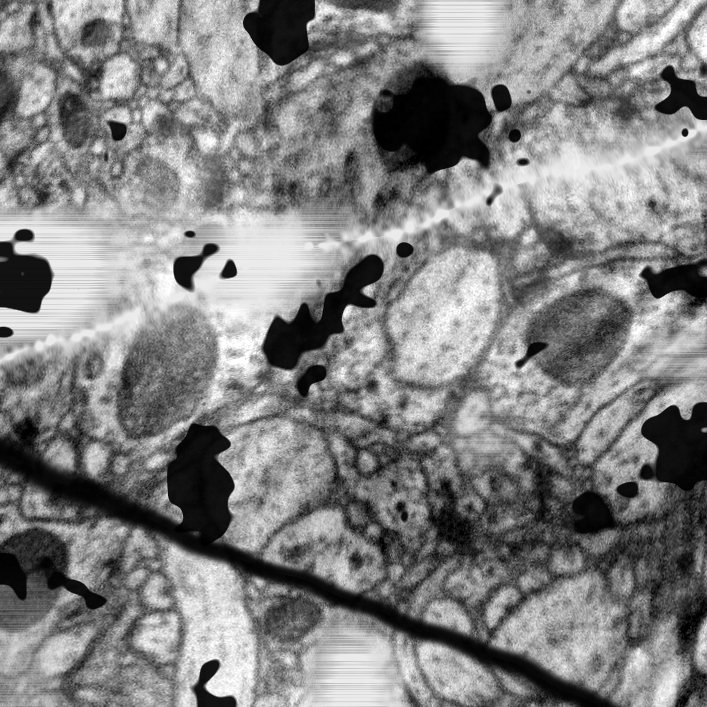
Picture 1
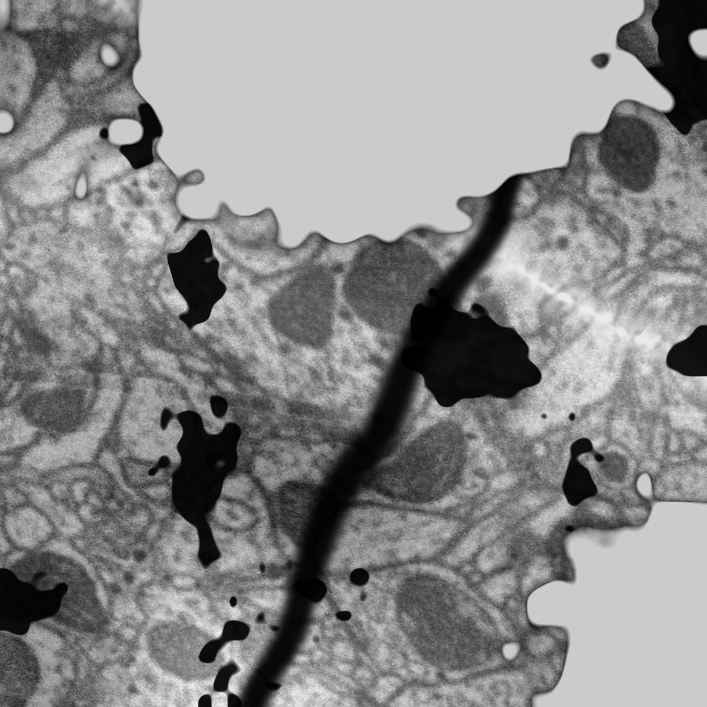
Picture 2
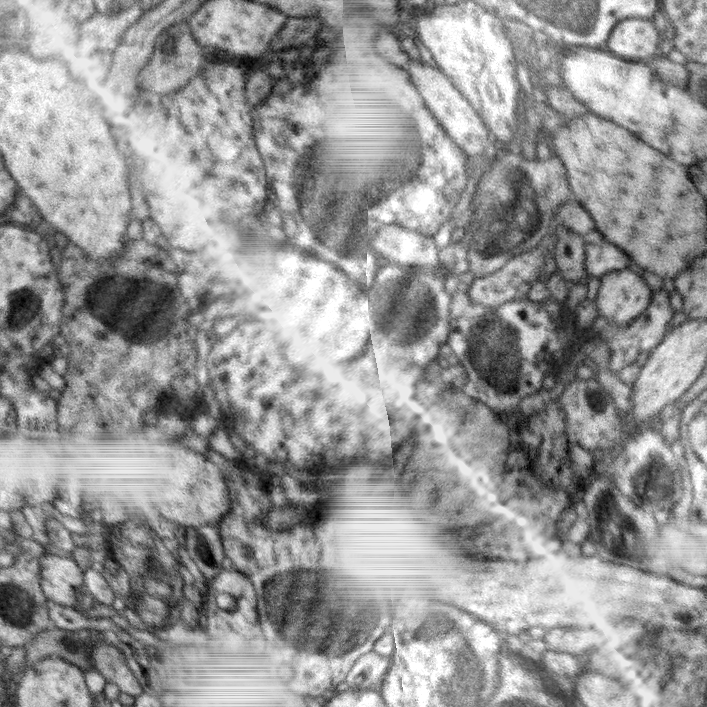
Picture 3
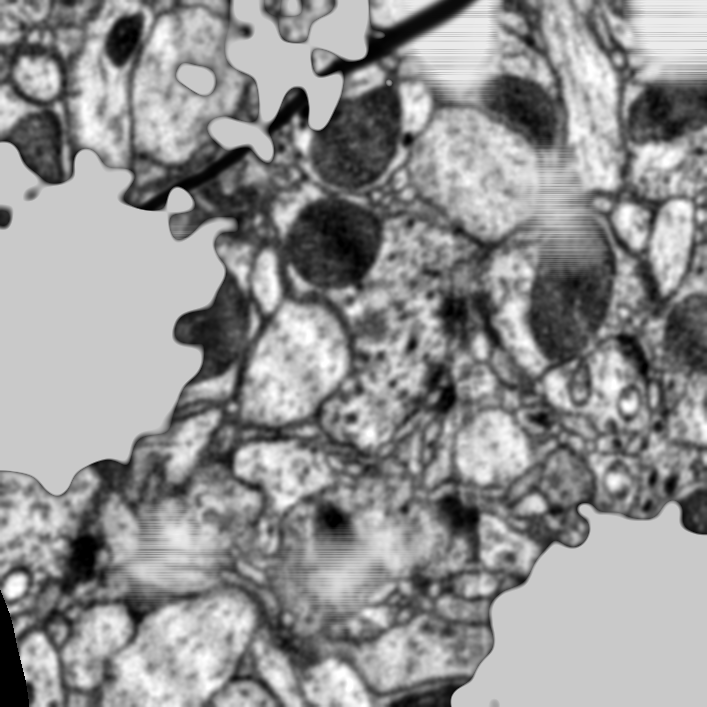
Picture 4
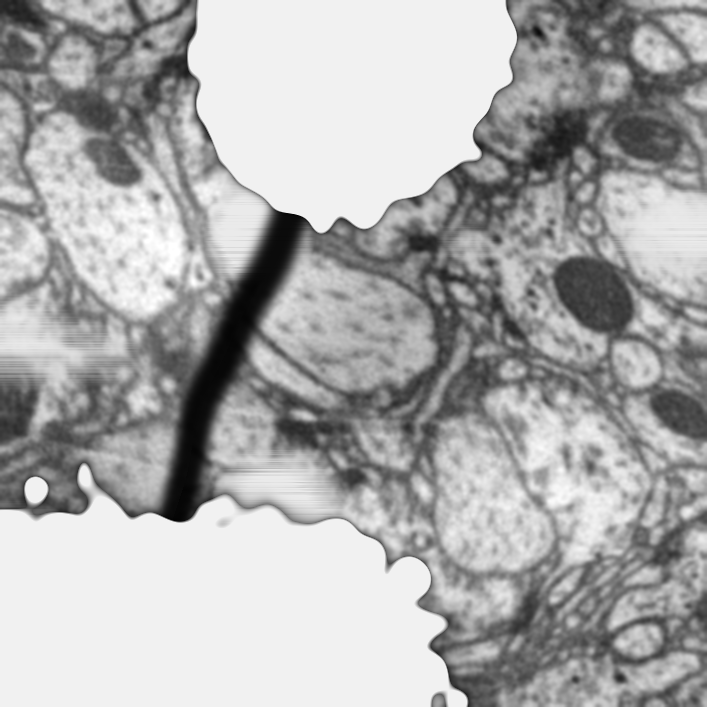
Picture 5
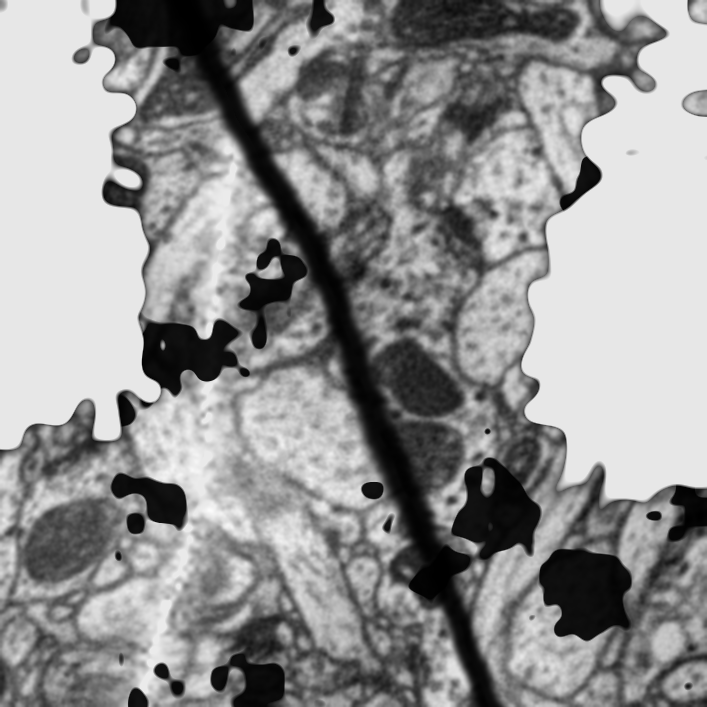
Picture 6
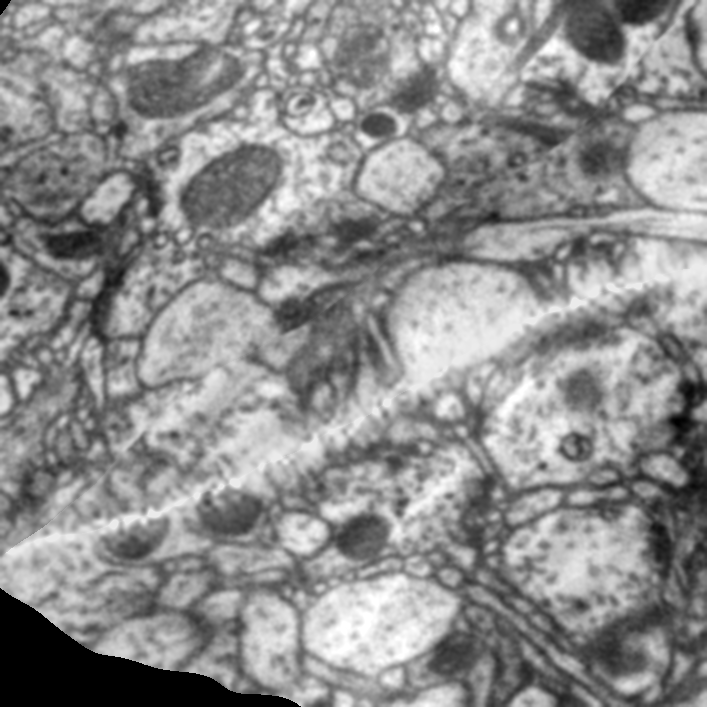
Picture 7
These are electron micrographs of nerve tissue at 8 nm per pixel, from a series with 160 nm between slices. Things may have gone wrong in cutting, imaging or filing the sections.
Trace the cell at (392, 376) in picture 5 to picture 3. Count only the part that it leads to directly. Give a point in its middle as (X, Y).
(315, 319)

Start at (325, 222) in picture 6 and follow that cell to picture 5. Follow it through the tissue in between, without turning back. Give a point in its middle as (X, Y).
(227, 422)

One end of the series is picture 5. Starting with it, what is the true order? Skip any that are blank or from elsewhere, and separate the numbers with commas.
5, 7, 1, 3, 4, 2, 6

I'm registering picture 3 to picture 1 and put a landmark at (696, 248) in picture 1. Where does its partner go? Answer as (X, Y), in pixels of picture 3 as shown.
(257, 79)

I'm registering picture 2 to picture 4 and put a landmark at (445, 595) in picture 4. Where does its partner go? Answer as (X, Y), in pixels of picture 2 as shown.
(20, 345)

